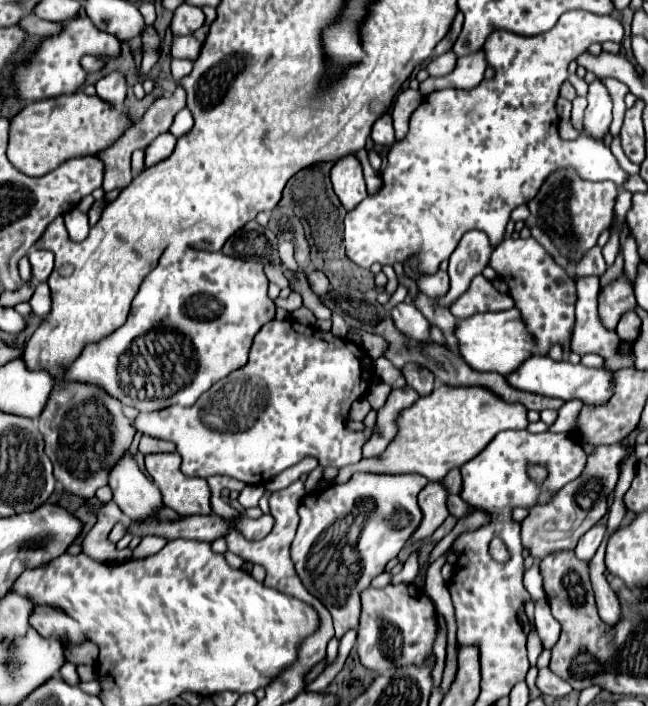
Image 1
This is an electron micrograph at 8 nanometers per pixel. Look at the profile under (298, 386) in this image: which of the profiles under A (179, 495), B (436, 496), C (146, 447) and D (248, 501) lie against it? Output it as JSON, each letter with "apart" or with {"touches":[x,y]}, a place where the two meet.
{"A":{"touches":[185,473]},"B":"apart","C":{"touches":[162,439]},"D":{"touches":[254,485]}}

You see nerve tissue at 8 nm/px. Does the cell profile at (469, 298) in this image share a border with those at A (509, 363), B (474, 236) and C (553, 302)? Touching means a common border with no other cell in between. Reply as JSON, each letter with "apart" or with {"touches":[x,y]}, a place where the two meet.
{"A":{"touches":[485,311]},"B":{"touches":[466,289]},"C":{"touches":[512,298]}}

